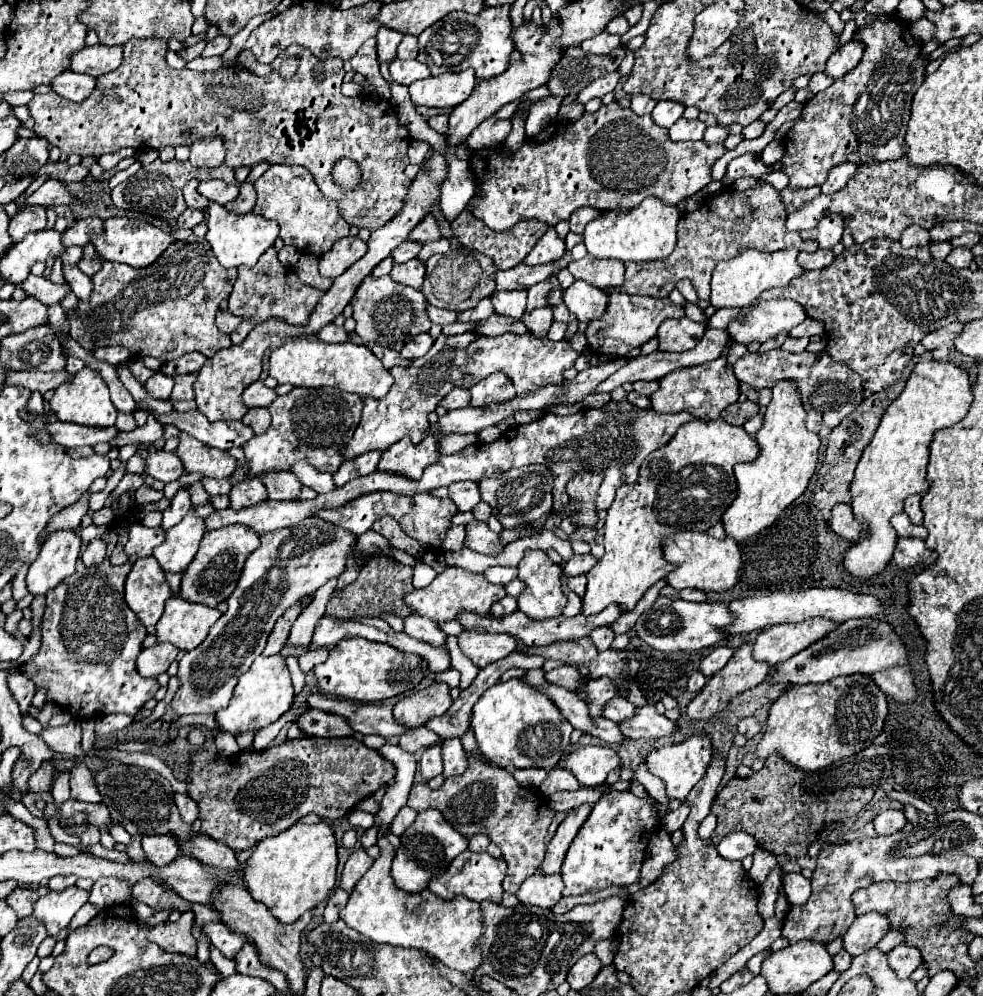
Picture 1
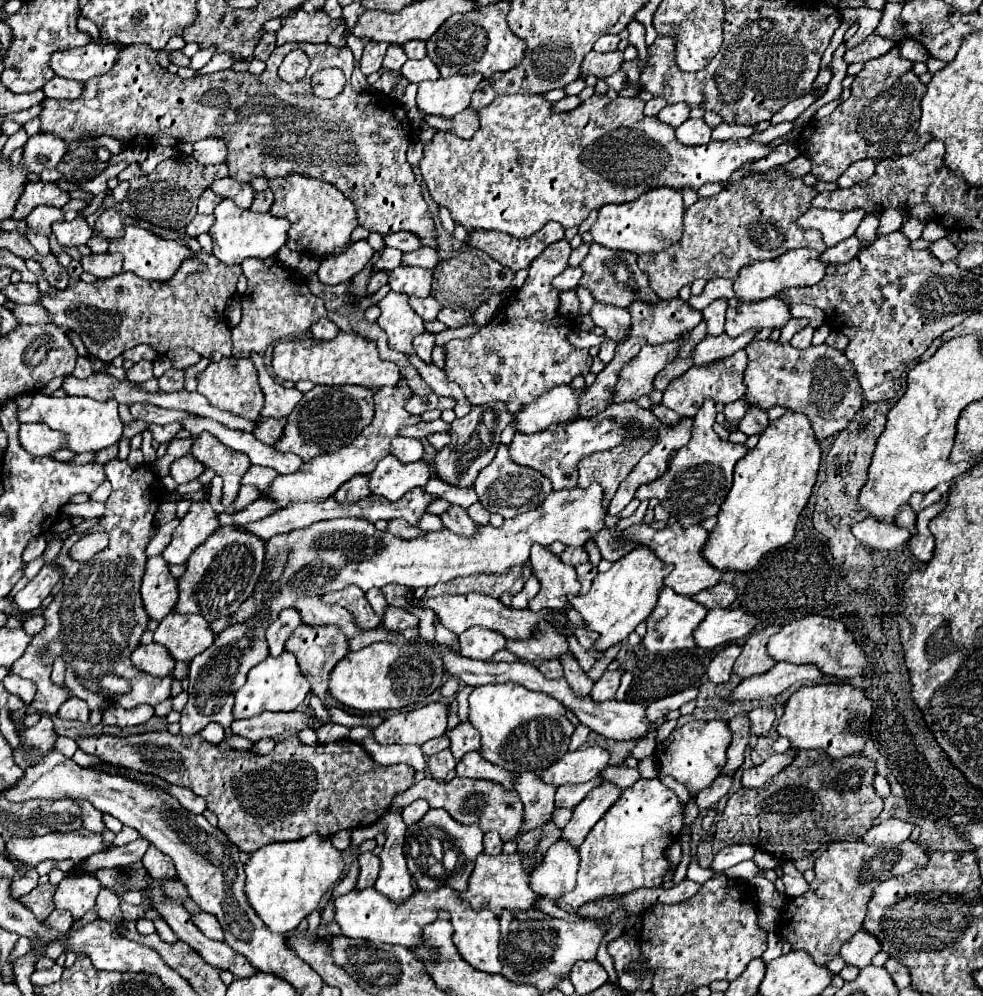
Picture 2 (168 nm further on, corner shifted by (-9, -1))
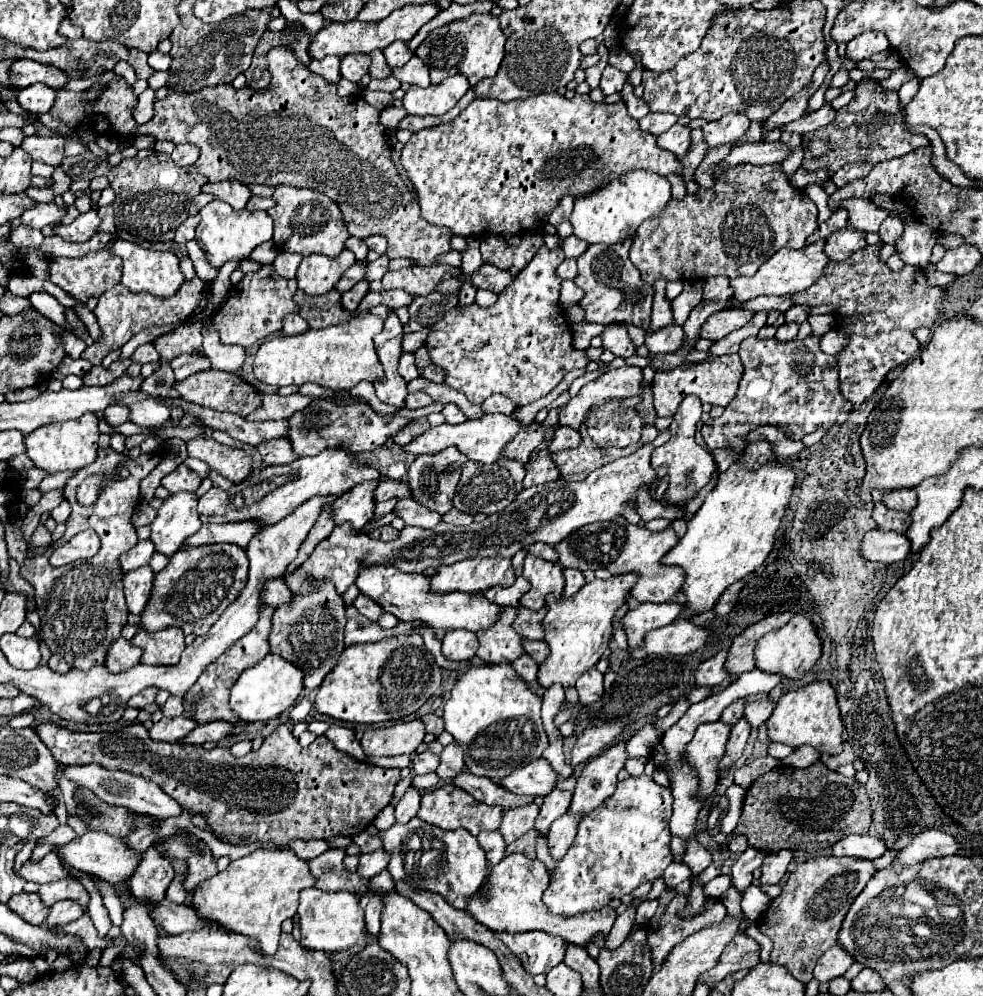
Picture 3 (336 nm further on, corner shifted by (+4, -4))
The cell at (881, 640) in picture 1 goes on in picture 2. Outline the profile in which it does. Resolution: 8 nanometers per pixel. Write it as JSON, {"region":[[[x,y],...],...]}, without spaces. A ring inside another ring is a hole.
{"region":[[[777,663],[767,675],[757,675],[751,679],[741,681],[735,689],[731,699],[767,699],[777,697],[785,689],[789,689],[795,683],[809,683],[819,681],[823,677],[823,671],[819,671],[817,665],[795,665],[795,663]]]}

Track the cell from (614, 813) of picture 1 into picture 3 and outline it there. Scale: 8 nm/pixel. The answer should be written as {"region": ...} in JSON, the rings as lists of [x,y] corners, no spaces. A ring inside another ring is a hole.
{"region":[[[630,776],[618,782],[616,792],[592,814],[580,820],[572,846],[550,876],[544,902],[552,914],[574,916],[586,910],[600,910],[610,900],[630,894],[642,882],[654,882],[674,862],[668,836],[672,794],[650,776]]]}

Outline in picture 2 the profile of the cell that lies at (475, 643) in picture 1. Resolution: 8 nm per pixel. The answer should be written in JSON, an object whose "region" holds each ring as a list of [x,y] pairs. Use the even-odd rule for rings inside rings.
{"region":[[[471,627],[459,635],[459,645],[465,657],[489,661],[497,651],[505,649],[507,639],[499,635],[497,631],[483,629],[483,627]]]}

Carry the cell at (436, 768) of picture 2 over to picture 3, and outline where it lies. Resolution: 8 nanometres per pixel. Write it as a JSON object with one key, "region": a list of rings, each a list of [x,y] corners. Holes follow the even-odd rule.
{"region":[[[424,752],[424,754],[412,754],[412,772],[414,774],[428,774],[434,772],[440,764],[440,758],[432,752]]]}

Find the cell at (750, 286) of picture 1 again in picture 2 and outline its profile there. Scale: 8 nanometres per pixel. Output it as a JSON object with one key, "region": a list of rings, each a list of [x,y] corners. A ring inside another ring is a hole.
{"region":[[[791,249],[785,255],[779,255],[777,259],[771,261],[753,261],[747,267],[739,269],[735,281],[733,281],[733,291],[735,297],[743,303],[749,301],[761,301],[769,299],[775,293],[789,289],[789,287],[799,287],[799,285],[815,285],[823,279],[825,275],[825,263],[819,261],[819,253],[813,249]]]}

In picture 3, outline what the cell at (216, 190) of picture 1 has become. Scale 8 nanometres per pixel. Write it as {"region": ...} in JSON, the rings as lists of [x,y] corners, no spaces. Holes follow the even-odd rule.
{"region":[[[224,180],[224,182],[216,182],[216,184],[208,182],[202,186],[202,192],[212,194],[214,198],[218,198],[222,202],[228,202],[234,210],[242,210],[246,206],[248,198],[252,196],[250,188],[236,180]]]}

